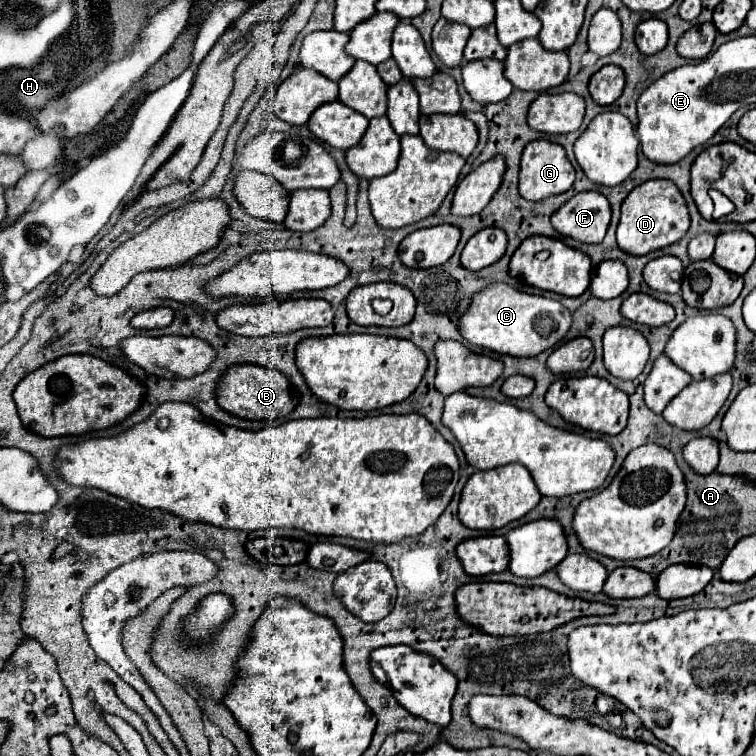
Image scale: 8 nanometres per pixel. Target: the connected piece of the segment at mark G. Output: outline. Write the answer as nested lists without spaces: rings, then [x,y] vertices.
[[[532,141],[526,145],[522,153],[522,165],[520,165],[520,195],[528,201],[542,201],[554,195],[560,195],[568,191],[574,183],[574,167],[566,157],[566,151],[562,145],[554,141]]]

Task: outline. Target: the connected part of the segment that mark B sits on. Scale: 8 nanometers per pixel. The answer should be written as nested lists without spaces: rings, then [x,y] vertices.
[[[234,365],[226,371],[224,379],[218,383],[218,405],[244,419],[276,419],[286,417],[298,405],[298,395],[292,391],[290,381],[278,369],[262,365]]]

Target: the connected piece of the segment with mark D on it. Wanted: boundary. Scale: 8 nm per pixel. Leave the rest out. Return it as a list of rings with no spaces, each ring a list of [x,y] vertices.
[[[652,179],[634,187],[622,203],[622,217],[618,223],[618,245],[630,255],[646,255],[656,249],[664,249],[686,235],[690,227],[690,215],[686,201],[678,187],[668,179]]]

